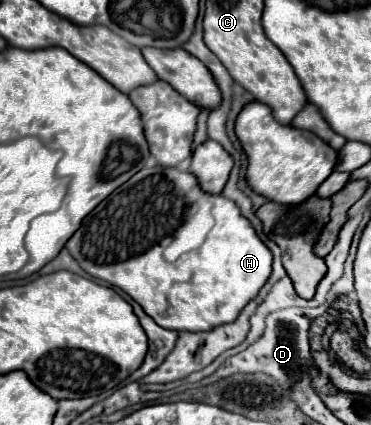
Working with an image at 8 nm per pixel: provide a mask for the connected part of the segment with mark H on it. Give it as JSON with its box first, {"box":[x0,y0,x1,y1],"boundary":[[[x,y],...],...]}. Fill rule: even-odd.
{"box":[64,165,272,331],"boundary":[[[160,165],[152,169],[140,169],[134,173],[134,177],[130,177],[130,181],[126,181],[126,185],[120,185],[120,189],[106,197],[106,201],[98,203],[96,209],[82,219],[82,225],[74,231],[64,247],[88,275],[120,287],[136,303],[140,303],[160,327],[174,331],[208,331],[216,325],[234,321],[244,305],[258,295],[272,271],[272,253],[256,237],[252,225],[240,215],[234,201],[228,201],[222,195],[204,193],[196,177],[188,171]],[[198,199],[212,203],[214,227],[198,249],[180,255],[174,263],[168,263],[162,253],[174,241],[174,231],[180,227],[184,215],[194,211],[194,201]]]}

